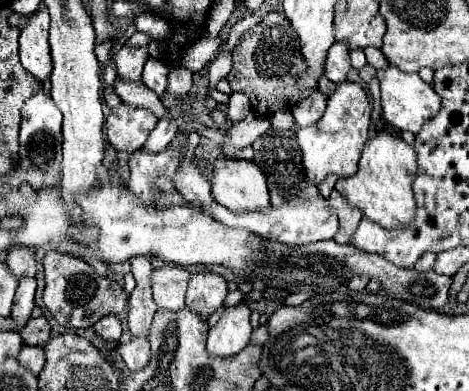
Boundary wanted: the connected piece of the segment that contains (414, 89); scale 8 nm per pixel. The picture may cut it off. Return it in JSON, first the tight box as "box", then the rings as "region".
{"box":[378,66,440,134],"region":[[[390,66],[386,70],[378,70],[378,82],[382,92],[382,116],[390,126],[396,126],[398,130],[408,130],[412,134],[418,134],[422,124],[438,114],[440,110],[440,98],[432,90],[430,84],[422,82],[418,74],[406,74],[398,70],[396,66]]]}

